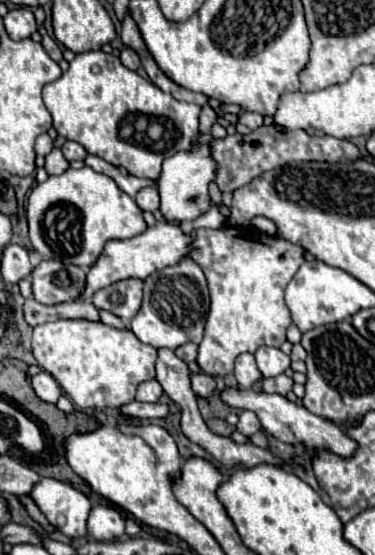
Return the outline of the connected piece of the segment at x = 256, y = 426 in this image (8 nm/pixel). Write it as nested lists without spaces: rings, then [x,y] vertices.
[[[242,410],[240,412],[240,420],[236,424],[236,430],[242,432],[242,434],[246,434],[246,436],[252,436],[252,434],[260,432],[262,426],[260,426],[260,420],[256,418],[256,414],[252,414],[250,410]]]

